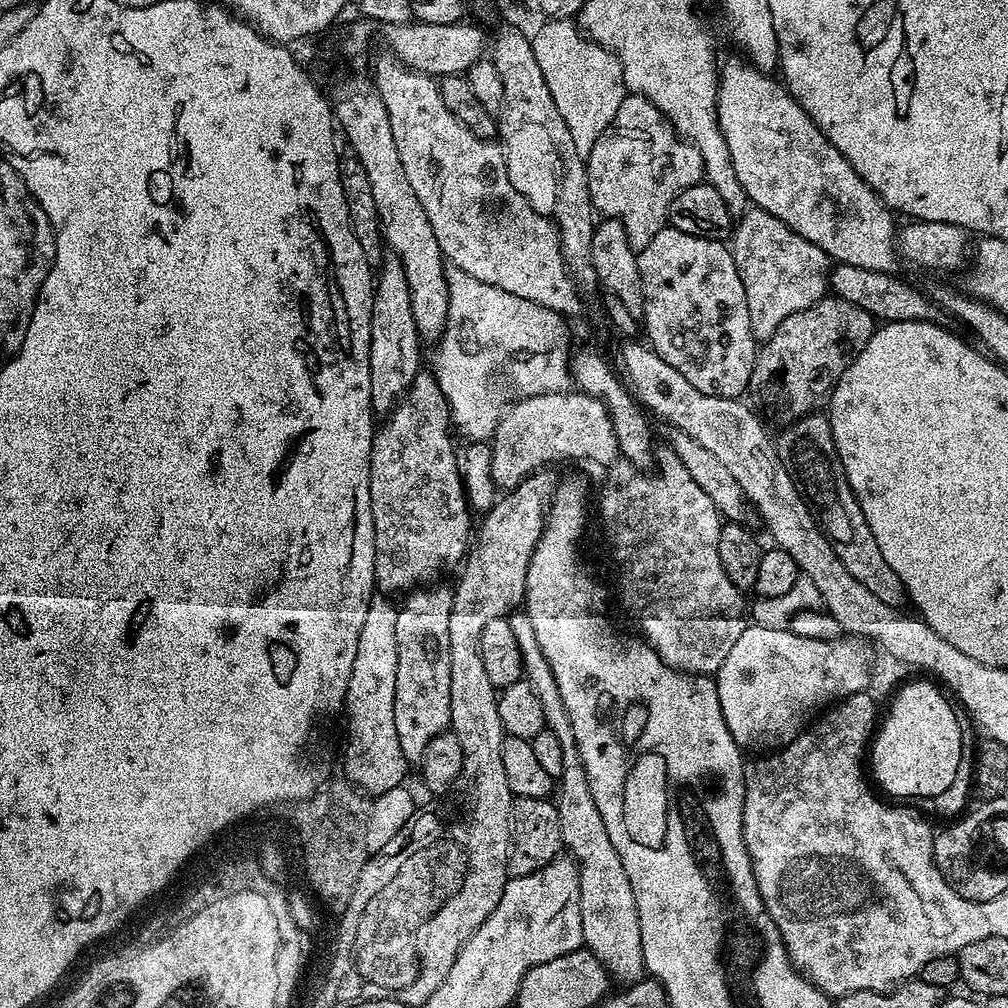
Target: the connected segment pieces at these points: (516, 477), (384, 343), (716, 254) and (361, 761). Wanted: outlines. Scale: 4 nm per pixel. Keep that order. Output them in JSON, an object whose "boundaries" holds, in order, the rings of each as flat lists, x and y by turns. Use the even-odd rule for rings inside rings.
{"boundaries":[[[579,390,519,399,502,415,491,446,491,477,502,490,516,488,525,477,558,460,582,458,609,466,620,456,608,408]],[[395,258,385,259,379,265,378,275,374,280,374,291,372,293,372,321,370,322,370,398,372,399,373,413,391,413,392,409,400,403,400,397,408,391,408,387,416,381,417,376,422,370,420,365,420,347,422,341,414,314,410,306,410,286,406,282,404,267]],[[665,226,654,234,650,246,639,249,636,261,644,291,642,328,648,331,647,343,694,390,718,398,735,400,749,391,750,374,754,370,758,341,752,332,750,306,746,306,746,290,742,278,738,278,738,266,734,266,732,249,723,240,711,240,682,230]],[[376,594,368,603,362,634,358,634,358,654,354,654,354,670,350,670,350,686,344,699,344,708,348,712,348,736,352,741,344,756,342,772,360,792,372,798,403,785,404,775,410,768,410,761,402,754,402,742,398,742,398,729,394,726,394,678,398,678,398,638,394,638,397,605,388,600,391,599,387,595]]]}

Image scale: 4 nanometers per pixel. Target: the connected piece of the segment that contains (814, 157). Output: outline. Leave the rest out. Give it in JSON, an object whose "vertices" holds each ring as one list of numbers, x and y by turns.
{"vertices":[[735,54,728,61,723,61,720,68,720,90,716,99,716,113,718,114,718,122,722,134,726,138,726,144,730,146,731,161,734,162,734,172,738,174,738,182,742,182,742,188,746,190,749,201,755,207,766,210,770,214,774,214,774,218,778,218,782,222,786,222,786,226,790,226,799,236,806,238,806,242,814,242,814,246,818,246,827,254,836,264,849,264,850,266,862,266,862,270,878,270,879,272,895,273,896,260,898,261,898,224,895,224,893,213,888,205,880,201,880,196,868,183,856,173,854,166,850,166,850,162,846,162,846,158,841,152,833,146,831,142,822,134,822,130,810,118,810,114,806,114,806,110,802,110,802,106,796,99,788,93,787,88,779,79,775,80,775,75,767,72,761,72,749,64,743,55]]}

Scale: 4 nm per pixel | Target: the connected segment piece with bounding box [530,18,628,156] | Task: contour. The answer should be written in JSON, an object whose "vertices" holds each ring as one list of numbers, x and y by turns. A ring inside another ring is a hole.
{"vertices":[[547,19,531,35,532,49,542,69,558,112,570,129,575,148,586,156,594,142,609,128,628,94,624,68,611,51,580,32,573,19]]}

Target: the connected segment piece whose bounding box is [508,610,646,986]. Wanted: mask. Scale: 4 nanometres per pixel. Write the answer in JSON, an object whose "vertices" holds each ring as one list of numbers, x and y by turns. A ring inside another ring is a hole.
{"vertices":[[520,610,513,611,508,616,508,621,522,650,524,679,528,681,534,694,538,694,538,702,542,702,545,725,558,737,558,742,562,742,562,774,558,777,558,795,554,803,558,810,558,826,562,830,560,843,566,849,567,855,575,860,576,869,580,872,583,947,592,952,598,962,602,962,602,966,615,983,617,980,620,986,637,984,645,979,646,973,642,930,638,926,638,910,630,878,626,878,626,870,622,870,622,858,610,843,610,834,606,834,606,822,602,822,598,806,594,806,594,794,590,794,590,782,586,778,578,746,574,742,570,714,566,714,562,694,558,692,554,670,546,660,538,638,534,636,534,626,530,624,527,614]]}

